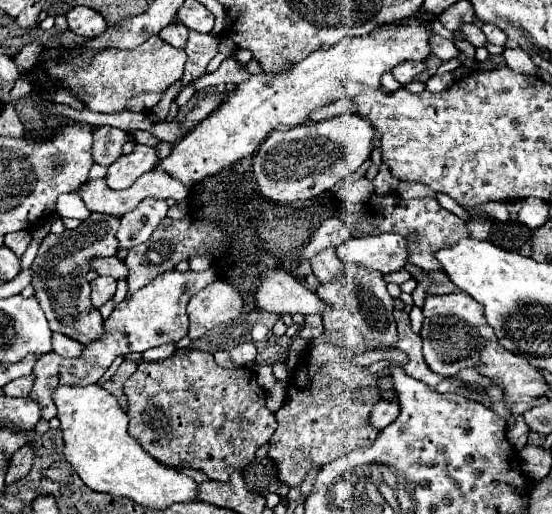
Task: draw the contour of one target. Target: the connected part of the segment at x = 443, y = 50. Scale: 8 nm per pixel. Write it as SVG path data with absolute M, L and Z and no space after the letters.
M433 35L429 47L431 47L431 53L437 55L439 59L443 59L443 61L455 59L455 57L459 55L459 49L455 47L455 43L449 41L449 39L443 39L443 37L439 37L439 35Z

